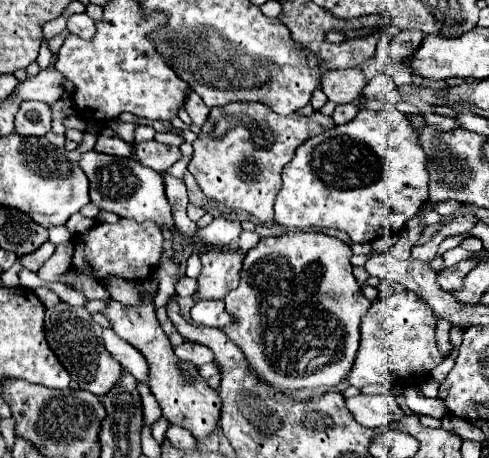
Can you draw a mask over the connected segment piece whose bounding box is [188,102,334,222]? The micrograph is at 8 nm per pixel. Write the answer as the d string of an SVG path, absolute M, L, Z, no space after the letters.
M232 102L212 108L202 132L194 140L194 158L188 170L196 178L200 190L226 204L232 210L244 210L260 222L274 220L274 198L282 188L282 168L294 158L300 144L334 126L330 116L314 112L312 116L280 116L260 102Z

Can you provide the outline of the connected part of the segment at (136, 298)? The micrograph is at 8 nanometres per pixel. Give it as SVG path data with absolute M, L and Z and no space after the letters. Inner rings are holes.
M112 278L104 280L106 290L110 292L110 298L116 302L122 302L124 306L136 306L142 302L142 292L134 282L128 282L124 278Z

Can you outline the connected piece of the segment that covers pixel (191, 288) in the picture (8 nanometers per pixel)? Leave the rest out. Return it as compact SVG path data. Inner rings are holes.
M184 276L182 280L178 280L178 284L176 284L176 294L178 296L192 296L194 292L196 292L196 280L194 278Z

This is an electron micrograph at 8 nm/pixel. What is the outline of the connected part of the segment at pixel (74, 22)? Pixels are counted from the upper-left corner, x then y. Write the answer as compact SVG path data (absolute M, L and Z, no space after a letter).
M74 14L68 18L68 30L84 40L92 40L96 34L96 22L88 14Z

